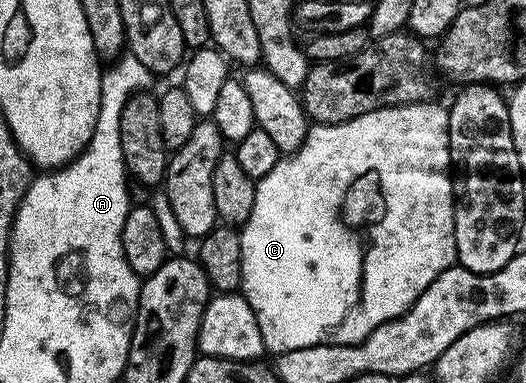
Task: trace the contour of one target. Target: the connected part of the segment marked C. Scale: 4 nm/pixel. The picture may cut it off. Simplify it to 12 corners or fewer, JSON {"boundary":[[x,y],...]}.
{"boundary":[[448,112],[308,128],[256,180],[269,352],[361,343],[457,262]]}

